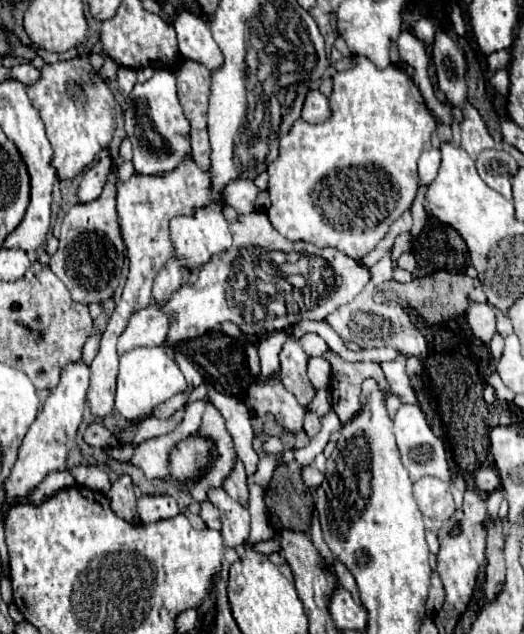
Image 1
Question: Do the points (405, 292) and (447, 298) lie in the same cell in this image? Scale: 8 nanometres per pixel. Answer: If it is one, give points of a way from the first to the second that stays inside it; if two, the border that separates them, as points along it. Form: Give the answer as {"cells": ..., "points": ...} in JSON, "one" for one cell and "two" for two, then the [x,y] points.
{"cells":"one","points":[[427,293]]}

